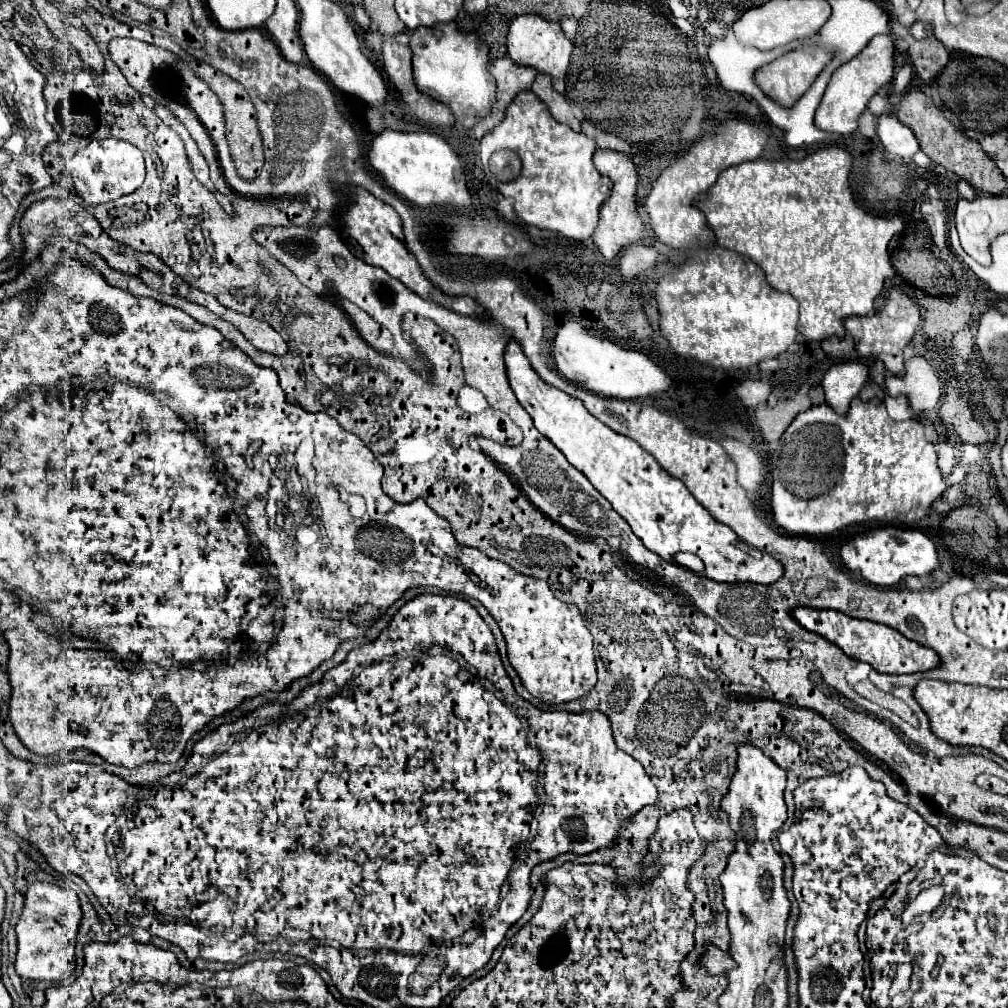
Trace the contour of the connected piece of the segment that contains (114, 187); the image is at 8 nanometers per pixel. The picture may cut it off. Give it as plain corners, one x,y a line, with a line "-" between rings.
114,138
94,139
88,142
68,164
66,168
72,172
74,186
78,198
88,206
98,206
106,202
114,202
116,198
138,190
145,180
145,160
136,146

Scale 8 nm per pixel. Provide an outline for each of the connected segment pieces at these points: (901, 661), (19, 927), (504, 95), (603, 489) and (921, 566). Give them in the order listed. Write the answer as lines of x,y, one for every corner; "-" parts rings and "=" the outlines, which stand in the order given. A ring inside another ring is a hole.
796,608
792,612
792,616
806,630
828,638
830,642
840,646
846,656
860,660
860,662
868,662
878,672
884,672
884,674
916,674
916,672
926,672
926,670
940,666
940,656
936,652
932,652
932,648
904,638
898,630
894,630
890,626
870,622
870,620
856,620
856,618
850,618
838,610
=
34,882
26,892
26,902
22,916
16,924
18,954
16,954
16,974
28,980
48,980
60,982
70,976
76,968
76,934
82,920
80,900
74,890
62,888
50,882
-
40,922
40,924
32,924
-
58,922
58,924
48,924
=
510,56
496,58
494,64
490,66
490,72
496,78
498,94
496,94
496,102
494,102
486,122
490,126
496,126
496,124
502,122
504,110
512,102
512,98
516,94
520,94
522,90
530,90
530,86
532,86
538,72
530,66
520,66
520,64
512,62
=
510,338
506,344
504,362
510,388
514,390
518,402
532,416
536,430
550,438
550,442
576,470
588,476
592,486
630,524
632,532
648,550
656,552
668,562
674,562
674,554
678,552
692,552
706,564
704,576
716,582
756,582
768,586
784,576
784,564
770,554
752,558
748,552
740,550
750,546
746,546
734,530
718,522
704,506
700,506
688,488
678,478
662,470
662,466
634,440
610,430
606,424
596,420
584,408
582,400
568,396
560,388
544,382
530,368
532,364
516,338
=
890,526
858,534
854,540
840,548
840,558
848,570
862,572
862,578
876,586
894,586
904,576
926,576
940,568
934,542
924,532
914,528
902,530

